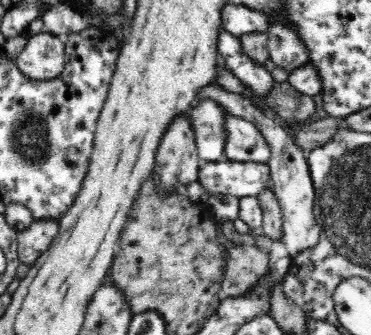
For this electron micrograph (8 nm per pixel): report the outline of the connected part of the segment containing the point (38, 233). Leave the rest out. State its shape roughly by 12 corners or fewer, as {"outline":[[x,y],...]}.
{"outline":[[44,219],[18,231],[17,254],[33,264],[50,249],[59,222]]}

